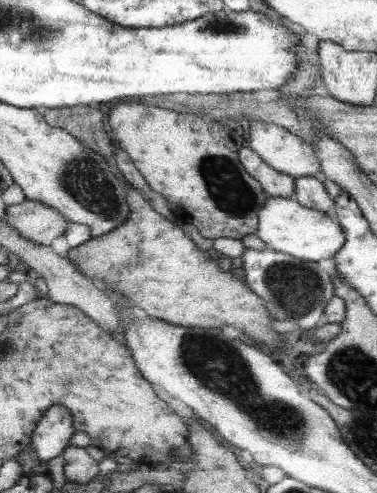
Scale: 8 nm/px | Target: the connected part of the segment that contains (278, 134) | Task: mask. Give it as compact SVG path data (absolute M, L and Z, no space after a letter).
M254 121L250 123L249 147L256 151L260 159L268 166L279 171L281 174L298 177L321 177L321 167L319 159L315 154L312 145L305 143L298 136L288 132L286 128L274 124L264 123L264 121Z

